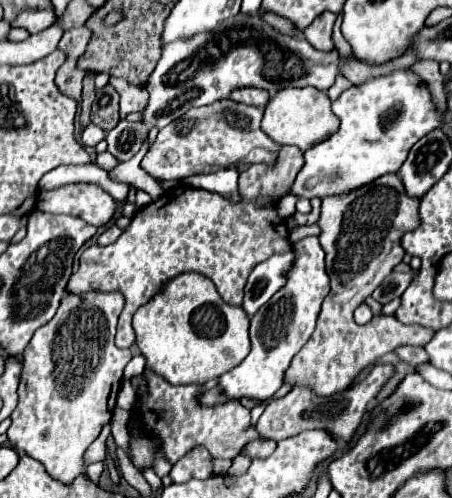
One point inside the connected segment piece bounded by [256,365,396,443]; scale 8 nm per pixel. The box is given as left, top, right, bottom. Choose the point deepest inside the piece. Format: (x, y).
(340, 415)

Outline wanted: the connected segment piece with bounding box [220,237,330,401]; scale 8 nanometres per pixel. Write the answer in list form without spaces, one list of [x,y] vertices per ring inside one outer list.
[[[306,237],[298,241],[298,261],[290,271],[286,287],[282,287],[250,321],[250,355],[232,371],[220,377],[220,387],[230,399],[270,399],[284,383],[284,373],[290,367],[292,357],[306,345],[314,333],[316,319],[324,297],[330,291],[330,281],[324,271],[324,251],[318,237]]]

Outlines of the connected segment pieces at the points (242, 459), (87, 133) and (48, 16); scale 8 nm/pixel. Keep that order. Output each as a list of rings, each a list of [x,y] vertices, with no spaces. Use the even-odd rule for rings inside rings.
[[[238,455],[233,461],[230,469],[228,470],[228,475],[242,475],[246,473],[250,466],[251,460],[248,456]]]
[[[90,123],[84,131],[82,131],[82,143],[84,145],[90,145],[90,147],[94,147],[98,141],[102,141],[106,137],[106,133],[104,133],[104,129],[102,127],[98,127],[98,125],[94,125],[94,123]]]
[[[54,9],[25,10],[11,23],[11,27],[24,28],[30,34],[36,34],[56,23]]]

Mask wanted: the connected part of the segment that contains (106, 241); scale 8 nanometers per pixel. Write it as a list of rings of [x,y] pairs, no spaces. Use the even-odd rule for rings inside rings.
[[[112,225],[112,227],[108,227],[102,235],[98,235],[98,245],[110,245],[110,243],[114,243],[120,235],[122,235],[122,229],[116,227],[116,225]]]

